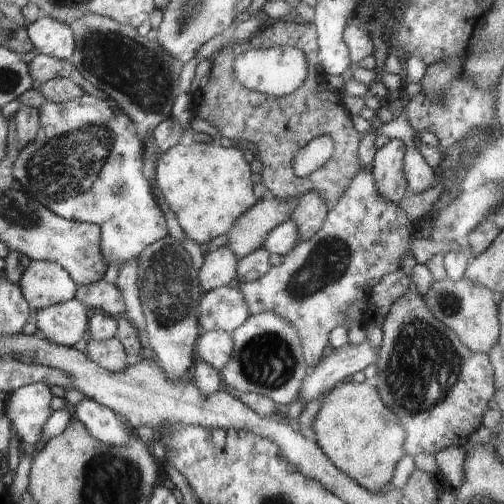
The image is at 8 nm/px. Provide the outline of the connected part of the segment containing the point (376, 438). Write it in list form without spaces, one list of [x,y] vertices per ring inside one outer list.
[[[354,381],[342,382],[328,392],[312,422],[309,434],[322,453],[335,464],[337,470],[370,493],[390,487],[396,463],[405,456],[403,445],[407,432],[402,429],[397,417],[384,405],[373,384],[369,382],[363,384]]]

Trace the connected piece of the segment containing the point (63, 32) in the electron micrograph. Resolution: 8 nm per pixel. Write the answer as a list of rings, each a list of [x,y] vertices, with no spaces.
[[[41,15],[26,27],[28,39],[37,53],[70,61],[77,49],[76,36],[70,25]]]

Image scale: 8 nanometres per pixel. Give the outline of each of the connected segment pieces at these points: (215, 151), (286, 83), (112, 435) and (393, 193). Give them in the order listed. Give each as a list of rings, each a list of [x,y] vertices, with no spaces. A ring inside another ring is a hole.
[[[185,141],[165,151],[155,163],[155,186],[160,190],[170,211],[174,212],[182,231],[203,247],[214,238],[227,234],[239,216],[257,204],[253,194],[254,181],[251,166],[245,160],[244,154],[238,147],[226,142],[217,146],[214,143]]]
[[[271,47],[270,49],[251,49],[236,56],[232,64],[237,82],[250,91],[287,96],[294,93],[307,76],[307,63],[304,54],[293,47]]]
[[[86,397],[72,408],[72,414],[101,444],[112,447],[129,444],[132,432],[128,424],[118,420],[118,415],[105,405]]]
[[[390,139],[375,153],[371,167],[379,194],[394,203],[400,203],[408,195],[408,184],[404,173],[404,156],[407,152],[404,142]]]

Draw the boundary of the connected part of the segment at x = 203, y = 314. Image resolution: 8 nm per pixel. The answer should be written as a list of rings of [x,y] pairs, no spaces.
[[[238,283],[204,293],[199,308],[200,328],[203,331],[220,330],[231,334],[249,316]]]

